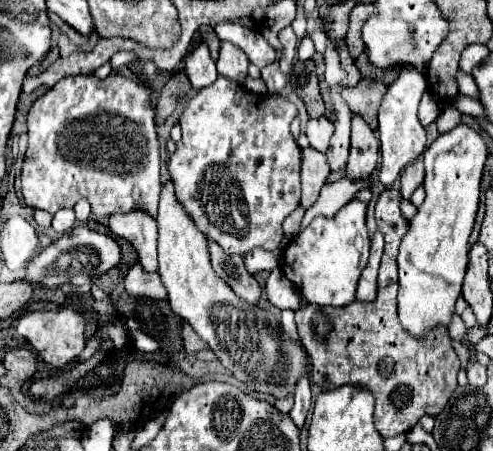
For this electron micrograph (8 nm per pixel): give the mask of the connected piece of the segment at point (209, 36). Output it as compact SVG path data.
M205 25L203 29L199 29L199 33L201 33L203 41L209 45L211 57L213 57L213 60L216 62L219 57L219 47L221 47L221 41L219 41L219 37L215 35L215 31L213 31L209 25Z

